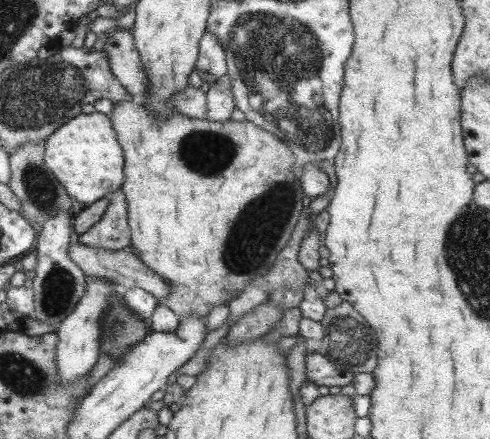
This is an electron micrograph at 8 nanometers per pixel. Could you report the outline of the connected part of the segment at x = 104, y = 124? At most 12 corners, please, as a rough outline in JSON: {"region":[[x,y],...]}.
{"region":[[81,113],[44,143],[43,165],[89,206],[124,184],[112,120]]}

